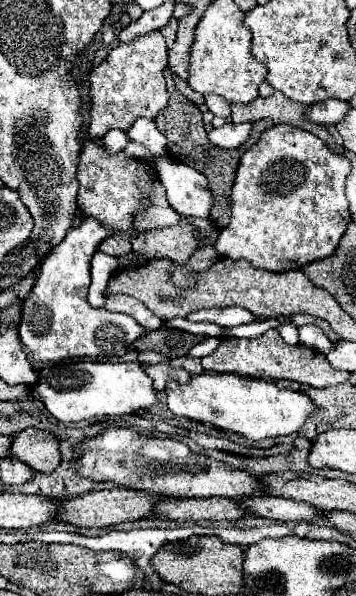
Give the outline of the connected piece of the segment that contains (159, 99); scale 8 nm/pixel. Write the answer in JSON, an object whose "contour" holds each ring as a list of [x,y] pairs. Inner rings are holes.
{"contour":[[[160,31],[136,37],[132,43],[116,45],[90,73],[90,137],[102,139],[110,129],[128,131],[138,117],[154,119],[168,103],[164,81],[166,65],[166,45]]]}

